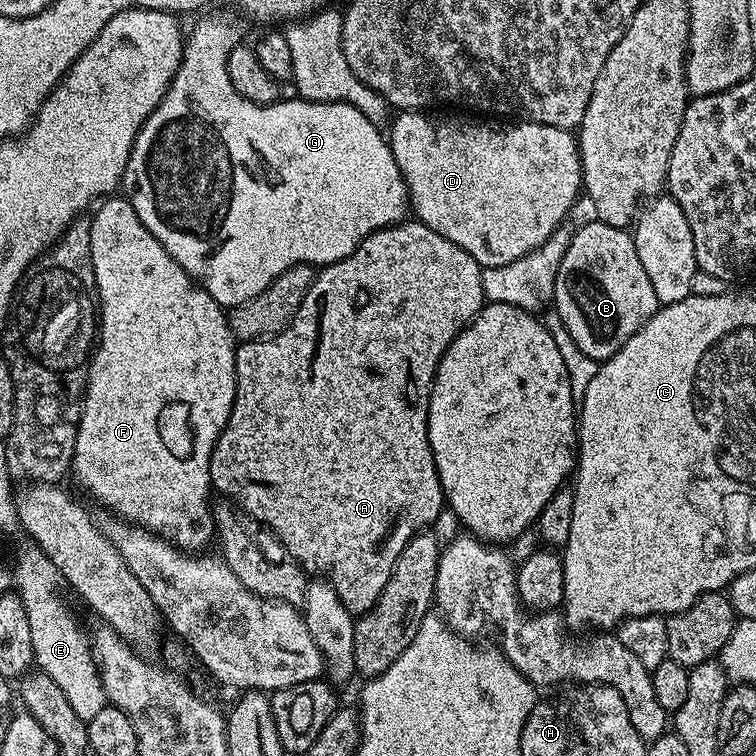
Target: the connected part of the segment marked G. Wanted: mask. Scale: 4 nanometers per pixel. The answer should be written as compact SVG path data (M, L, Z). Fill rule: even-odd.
M231 11L216 12L213 16L200 20L193 26L192 33L187 33L180 68L174 78L168 81L168 89L160 105L150 114L150 118L146 118L142 130L138 130L122 181L123 195L130 206L134 206L134 214L142 218L142 226L146 226L146 230L150 230L150 234L154 234L154 238L162 242L166 254L170 254L170 258L174 258L174 262L178 262L178 266L182 266L188 276L228 310L258 298L258 294L262 294L266 286L276 281L278 274L290 270L290 266L323 266L346 258L370 234L374 234L379 228L401 223L407 217L404 215L409 215L410 212L408 187L402 170L398 170L398 162L394 162L389 137L376 128L374 122L370 122L370 118L362 114L362 110L349 104L323 104L299 98L281 98L275 104L255 104L250 102L250 98L242 98L242 94L234 90L234 82L230 82L228 73L228 55L230 50L234 50L245 39L244 35L250 24L247 19L242 18L239 11Z

